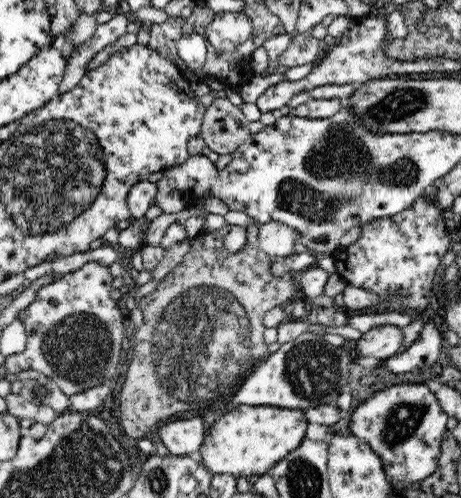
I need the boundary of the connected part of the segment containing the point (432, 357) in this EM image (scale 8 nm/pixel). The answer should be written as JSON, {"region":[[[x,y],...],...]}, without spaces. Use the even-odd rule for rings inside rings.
{"region":[[[427,321],[421,330],[420,336],[406,347],[404,352],[399,352],[386,358],[382,362],[382,368],[398,374],[398,372],[410,372],[412,368],[432,366],[440,356],[440,346],[443,337],[432,321]]]}

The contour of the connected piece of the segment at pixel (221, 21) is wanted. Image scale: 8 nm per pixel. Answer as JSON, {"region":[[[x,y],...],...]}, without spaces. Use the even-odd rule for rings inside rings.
{"region":[[[244,12],[218,13],[208,26],[205,38],[217,53],[231,53],[250,38],[253,23]]]}

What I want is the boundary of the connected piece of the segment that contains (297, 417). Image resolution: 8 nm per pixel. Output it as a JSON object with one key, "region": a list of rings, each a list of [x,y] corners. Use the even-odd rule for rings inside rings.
{"region":[[[238,406],[230,412],[224,412],[224,416],[220,416],[218,422],[208,430],[206,440],[200,448],[201,463],[211,474],[228,473],[236,479],[240,476],[253,479],[266,474],[269,468],[294,452],[305,440],[308,425],[302,409]]]}

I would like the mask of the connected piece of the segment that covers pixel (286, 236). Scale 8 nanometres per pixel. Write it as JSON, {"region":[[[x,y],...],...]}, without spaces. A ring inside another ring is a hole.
{"region":[[[270,222],[258,224],[260,248],[272,258],[285,258],[294,254],[294,244],[299,240],[296,232],[286,224]]]}

